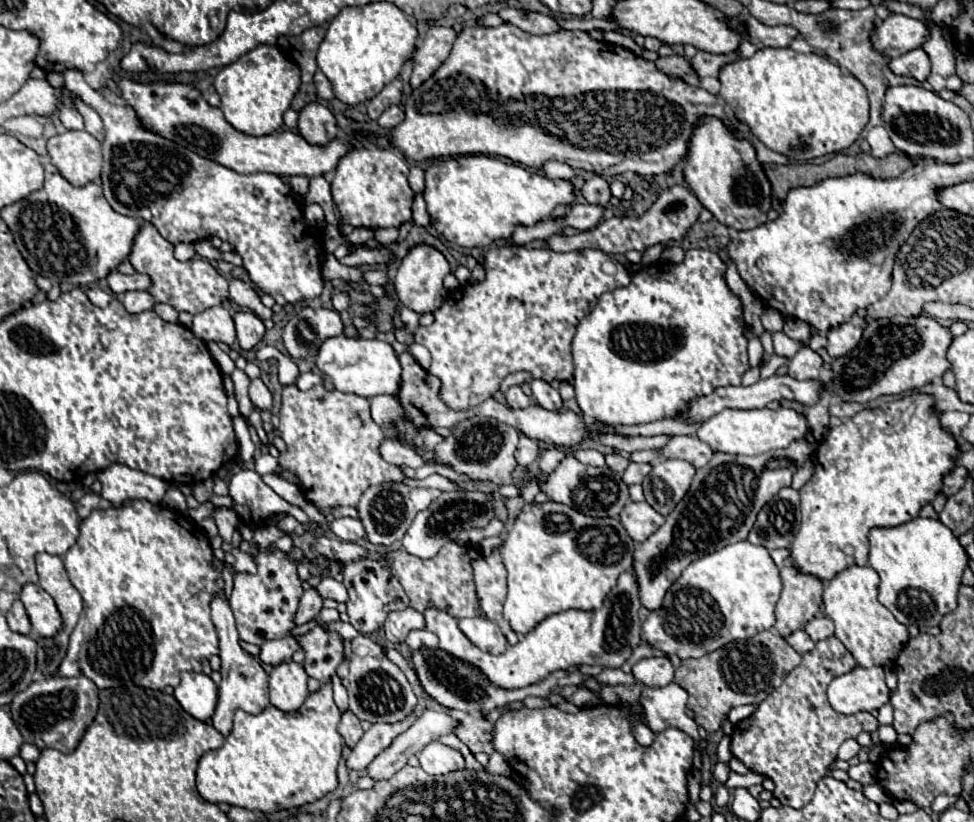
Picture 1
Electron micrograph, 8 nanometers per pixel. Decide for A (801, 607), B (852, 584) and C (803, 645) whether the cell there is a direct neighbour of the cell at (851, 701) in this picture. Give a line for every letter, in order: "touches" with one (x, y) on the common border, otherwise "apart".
A: apart
B: touches (870, 666)
C: apart

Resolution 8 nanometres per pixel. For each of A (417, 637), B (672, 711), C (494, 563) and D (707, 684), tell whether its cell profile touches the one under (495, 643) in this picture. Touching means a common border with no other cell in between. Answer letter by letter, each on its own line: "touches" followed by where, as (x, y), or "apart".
A: apart
B: apart
C: touches (489, 619)
D: apart

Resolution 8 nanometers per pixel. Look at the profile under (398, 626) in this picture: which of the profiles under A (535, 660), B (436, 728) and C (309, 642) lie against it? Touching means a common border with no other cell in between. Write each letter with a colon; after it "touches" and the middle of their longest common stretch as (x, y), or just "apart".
A: touches (424, 620)
B: apart
C: apart

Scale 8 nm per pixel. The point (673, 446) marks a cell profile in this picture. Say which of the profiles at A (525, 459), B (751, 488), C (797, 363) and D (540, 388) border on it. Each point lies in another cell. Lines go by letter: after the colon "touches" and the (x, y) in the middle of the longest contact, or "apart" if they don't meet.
A: apart
B: touches (707, 463)
C: apart
D: apart

